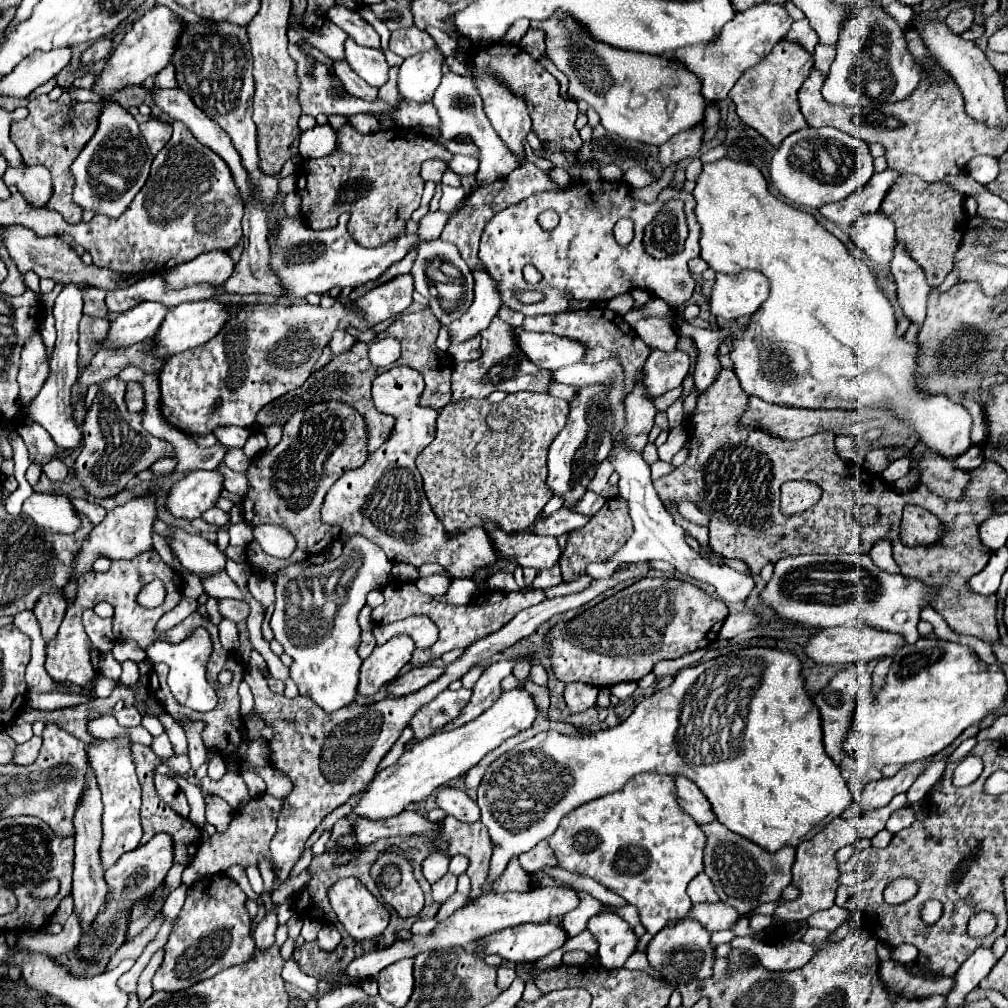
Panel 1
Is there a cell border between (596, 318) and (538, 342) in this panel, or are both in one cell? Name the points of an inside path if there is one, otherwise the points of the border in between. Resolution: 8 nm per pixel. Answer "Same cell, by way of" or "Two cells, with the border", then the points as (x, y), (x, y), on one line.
Two cells, with the border (522, 326), (522, 329), (528, 331), (546, 332), (560, 337), (567, 337), (569, 340), (579, 341), (582, 345), (585, 345), (585, 355), (582, 363)

